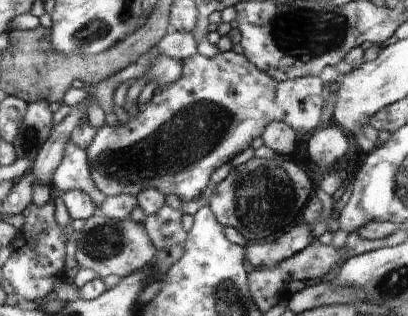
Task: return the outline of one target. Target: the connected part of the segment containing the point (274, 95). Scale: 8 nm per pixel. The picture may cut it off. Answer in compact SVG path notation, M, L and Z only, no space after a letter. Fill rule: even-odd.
M233 51L219 52L214 58L197 53L186 58L182 66L184 70L178 82L162 86L162 90L156 89L145 105L135 105L139 112L128 122L118 126L103 125L98 129L93 145L86 148L94 183L104 196L133 194L136 197L142 190L156 188L164 195L174 194L182 202L192 202L207 189L215 170L249 148L254 138L262 137L270 122L284 122L295 133L303 134L313 133L320 126L325 101L322 96L324 84L319 77L308 75L294 81L277 82L258 70L243 54Z

